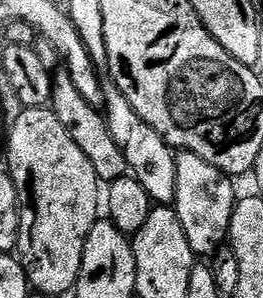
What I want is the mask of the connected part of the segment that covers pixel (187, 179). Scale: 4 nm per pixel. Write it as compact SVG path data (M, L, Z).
M180 151L176 155L175 165L177 166L177 190L173 207L177 218L181 218L185 238L189 238L189 246L195 251L196 257L214 257L229 240L231 219L237 203L232 177L217 170L217 166L205 162L205 158L197 158L197 154L192 152Z

